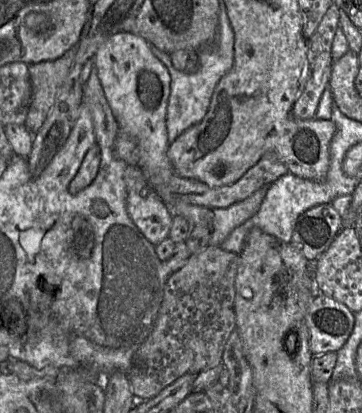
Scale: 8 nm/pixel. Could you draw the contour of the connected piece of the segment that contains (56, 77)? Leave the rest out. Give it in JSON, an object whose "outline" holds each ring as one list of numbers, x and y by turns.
{"outline":[[72,47,56,60,29,65,32,96,25,126,31,133,36,133,43,126,70,71,75,54,76,47]]}

